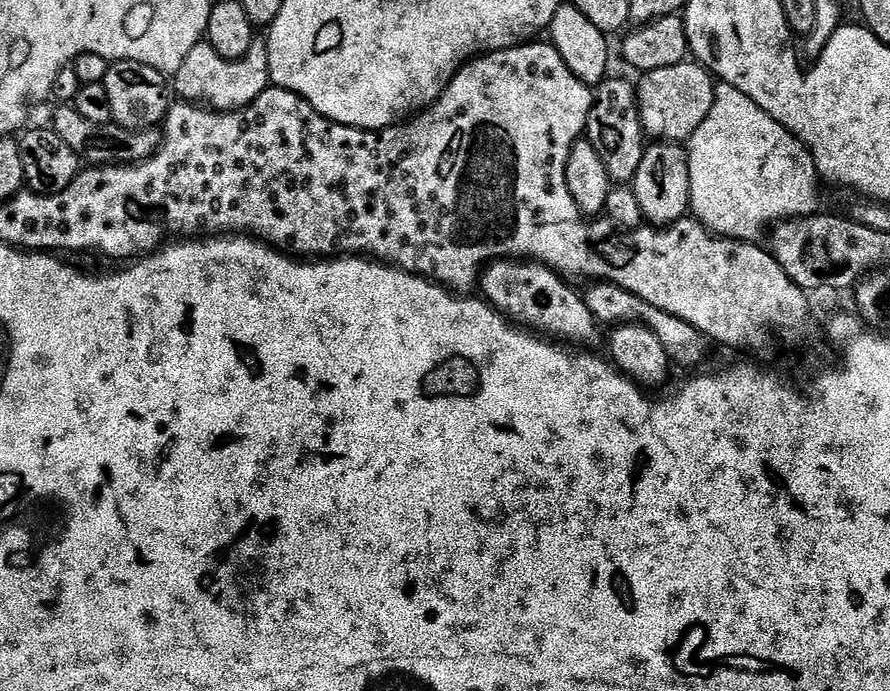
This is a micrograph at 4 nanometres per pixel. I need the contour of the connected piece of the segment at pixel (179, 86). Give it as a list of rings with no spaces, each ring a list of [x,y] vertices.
[[[201,42],[186,54],[186,62],[174,73],[174,92],[181,101],[207,106],[217,112],[238,112],[253,104],[270,86],[267,51],[253,50],[243,60],[227,60],[214,46]]]

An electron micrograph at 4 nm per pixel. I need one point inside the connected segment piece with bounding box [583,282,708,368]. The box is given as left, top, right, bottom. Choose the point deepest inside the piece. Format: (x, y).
(610, 303)

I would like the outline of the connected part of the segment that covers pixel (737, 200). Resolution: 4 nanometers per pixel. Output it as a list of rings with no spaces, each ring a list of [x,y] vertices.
[[[721,83],[716,89],[716,102],[706,122],[702,122],[702,126],[698,126],[698,130],[694,130],[694,134],[686,142],[686,151],[688,153],[688,165],[690,166],[690,212],[700,223],[705,224],[713,234],[717,236],[726,236],[729,240],[747,240],[749,242],[759,241],[760,235],[773,222],[783,222],[786,220],[795,220],[797,218],[807,218],[817,211],[816,208],[820,204],[820,196],[816,193],[816,184],[818,185],[818,173],[816,170],[816,160],[811,152],[802,143],[797,136],[790,134],[790,130],[786,130],[774,118],[770,118],[770,114],[766,114],[766,110],[762,110],[753,102],[746,94],[739,92],[737,88],[731,88],[726,83]]]

